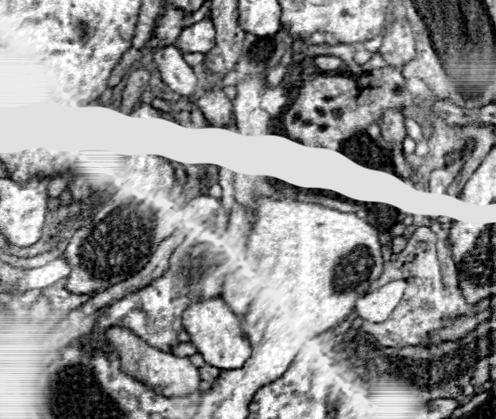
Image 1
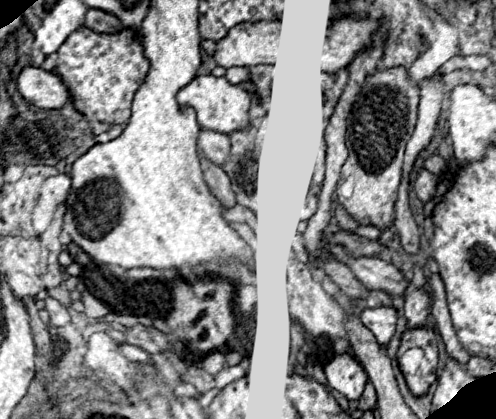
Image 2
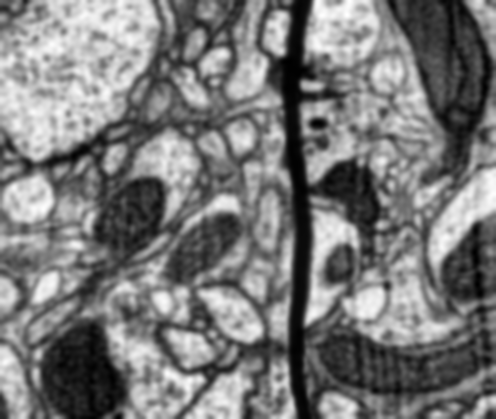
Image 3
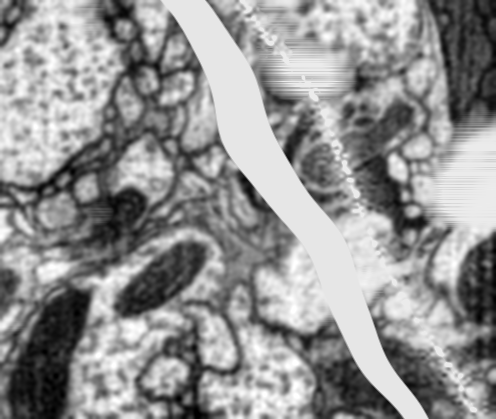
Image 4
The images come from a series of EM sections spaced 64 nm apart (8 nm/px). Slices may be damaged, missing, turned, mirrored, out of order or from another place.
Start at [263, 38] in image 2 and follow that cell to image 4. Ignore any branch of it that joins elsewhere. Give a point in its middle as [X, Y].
[167, 377]

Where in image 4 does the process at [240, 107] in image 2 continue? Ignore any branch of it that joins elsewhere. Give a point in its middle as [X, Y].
[215, 345]

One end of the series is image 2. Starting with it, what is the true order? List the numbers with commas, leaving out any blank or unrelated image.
2, 1, 3, 4

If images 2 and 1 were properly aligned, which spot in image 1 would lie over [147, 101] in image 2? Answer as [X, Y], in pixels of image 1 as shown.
[272, 367]

